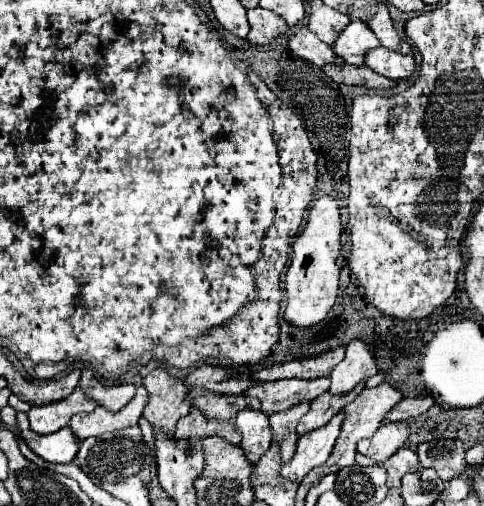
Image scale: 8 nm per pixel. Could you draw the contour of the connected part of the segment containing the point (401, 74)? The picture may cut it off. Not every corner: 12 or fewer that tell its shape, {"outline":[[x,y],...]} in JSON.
{"outline":[[386,47],[372,49],[366,65],[394,81],[414,75],[410,55]]}

